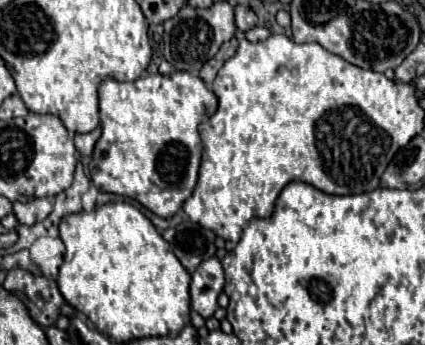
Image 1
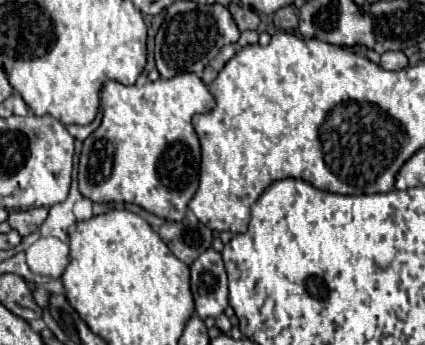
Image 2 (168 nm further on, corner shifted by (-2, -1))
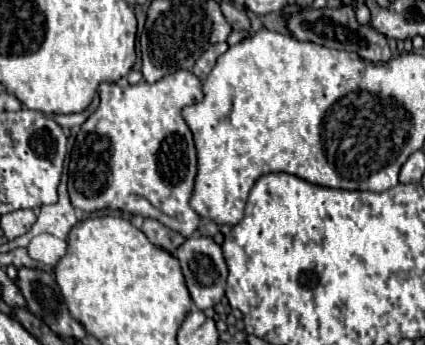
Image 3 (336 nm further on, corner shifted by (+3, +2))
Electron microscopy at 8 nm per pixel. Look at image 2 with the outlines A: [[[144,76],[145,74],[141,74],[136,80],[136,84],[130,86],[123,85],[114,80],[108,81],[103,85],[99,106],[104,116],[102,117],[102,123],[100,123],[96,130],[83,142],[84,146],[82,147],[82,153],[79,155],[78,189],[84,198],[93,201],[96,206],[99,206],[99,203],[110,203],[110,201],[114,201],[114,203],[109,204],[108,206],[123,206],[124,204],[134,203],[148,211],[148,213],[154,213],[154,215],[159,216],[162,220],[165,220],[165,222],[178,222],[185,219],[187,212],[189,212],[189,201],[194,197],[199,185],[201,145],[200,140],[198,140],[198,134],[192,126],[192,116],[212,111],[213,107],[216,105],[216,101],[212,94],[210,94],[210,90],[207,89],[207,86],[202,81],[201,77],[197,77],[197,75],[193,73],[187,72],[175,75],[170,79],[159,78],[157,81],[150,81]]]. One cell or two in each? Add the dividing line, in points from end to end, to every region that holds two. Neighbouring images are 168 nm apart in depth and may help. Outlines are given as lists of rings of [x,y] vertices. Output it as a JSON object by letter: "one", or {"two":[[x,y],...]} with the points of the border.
{"A":"one"}

